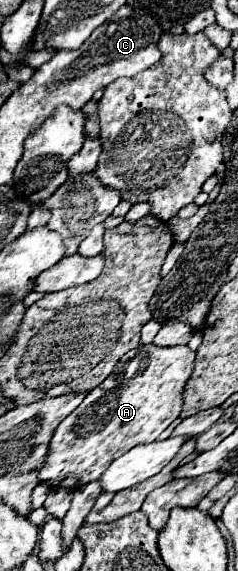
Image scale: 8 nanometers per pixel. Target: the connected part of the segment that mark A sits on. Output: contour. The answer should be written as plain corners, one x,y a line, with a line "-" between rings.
142,344
136,350
130,350
120,358
114,372
98,386
94,392
90,392
84,402
60,422
56,428
48,456
38,472
40,482
46,482
50,486
62,486
76,490
88,482
100,480
104,470
122,454
132,450
138,444
154,442
182,412
182,390
186,380
192,374
196,352
188,346
176,346
176,348
160,348
156,344

